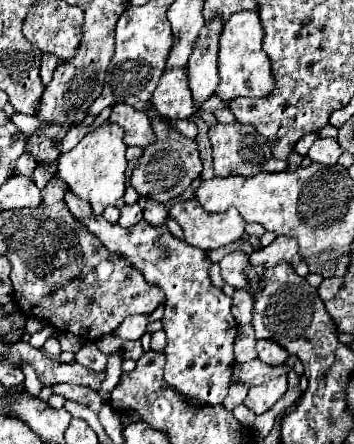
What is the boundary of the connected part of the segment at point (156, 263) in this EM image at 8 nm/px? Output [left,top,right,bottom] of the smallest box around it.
[64,190,238,406]

